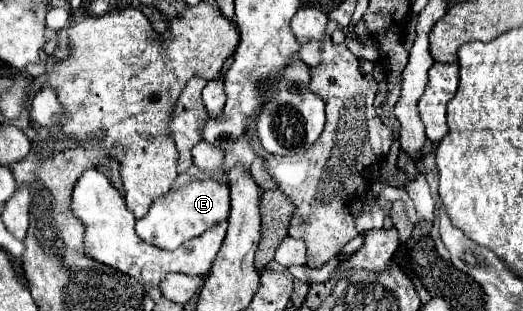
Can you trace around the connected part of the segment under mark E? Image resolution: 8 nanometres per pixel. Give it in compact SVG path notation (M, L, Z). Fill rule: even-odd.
M213 179L191 181L179 189L169 191L163 197L155 199L151 203L147 215L143 219L137 219L135 231L143 241L171 251L171 249L179 247L183 241L201 235L207 227L227 219L227 211L229 211L229 191L227 191L225 183L219 183Z

